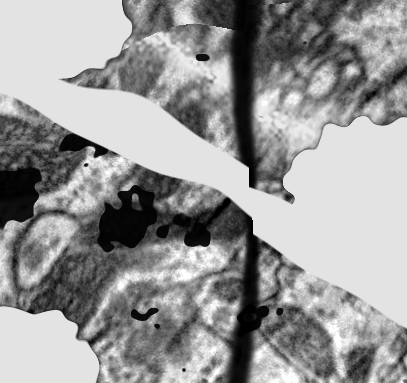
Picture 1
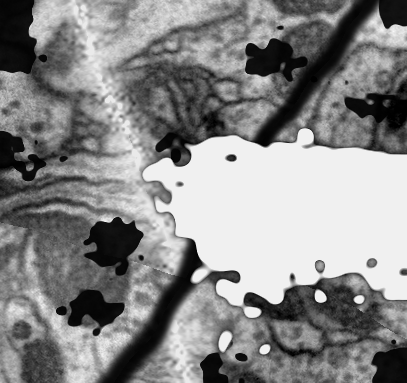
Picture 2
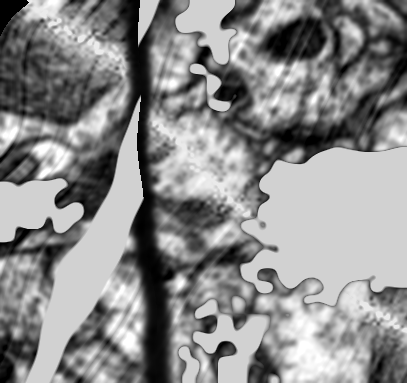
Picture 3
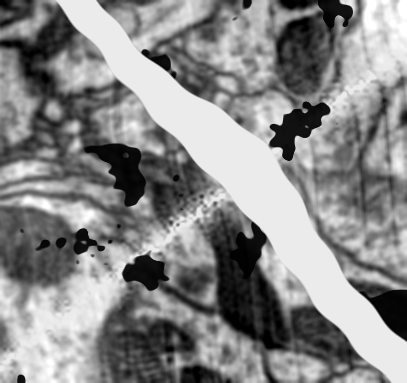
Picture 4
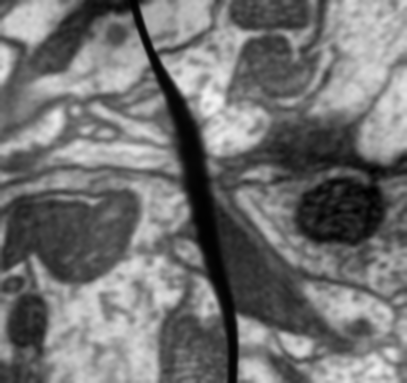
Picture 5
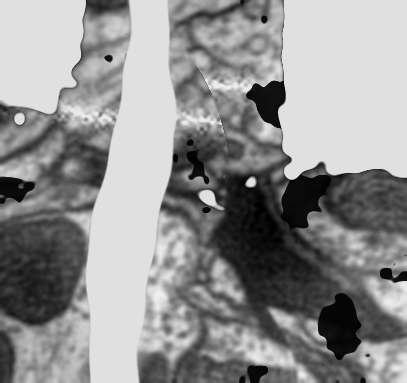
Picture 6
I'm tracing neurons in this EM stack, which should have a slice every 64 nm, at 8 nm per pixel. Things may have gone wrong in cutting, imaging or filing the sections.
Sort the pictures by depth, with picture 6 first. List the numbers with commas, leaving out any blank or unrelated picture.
6, 5, 2, 4, 1, 3

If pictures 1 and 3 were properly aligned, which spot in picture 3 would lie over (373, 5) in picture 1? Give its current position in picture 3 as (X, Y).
(395, 108)

